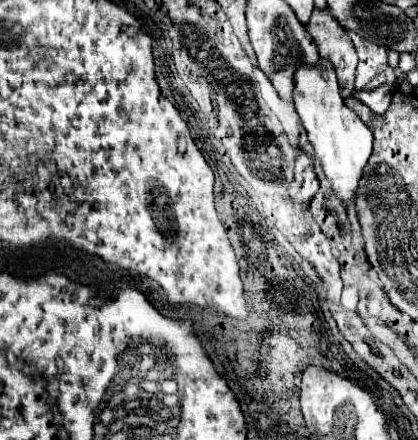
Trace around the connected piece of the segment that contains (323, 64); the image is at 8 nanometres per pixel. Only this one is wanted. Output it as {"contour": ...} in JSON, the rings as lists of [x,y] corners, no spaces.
{"contour":[[[320,60],[314,68],[298,68],[294,74],[294,82],[294,106],[302,120],[302,126],[308,132],[308,142],[312,144],[314,158],[322,164],[322,170],[332,184],[332,190],[340,204],[354,214],[356,188],[360,186],[364,166],[372,154],[372,132],[348,106],[344,106],[330,62]]]}

